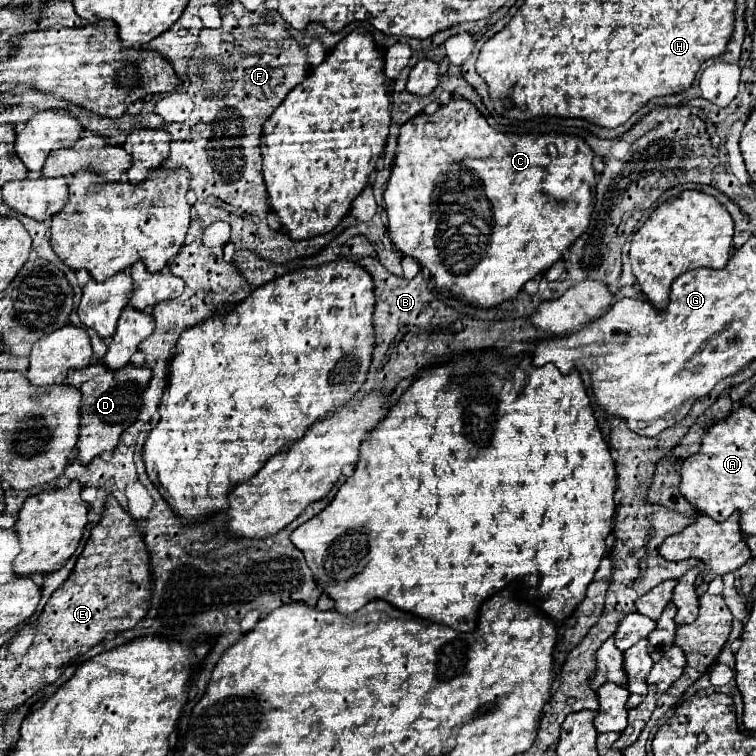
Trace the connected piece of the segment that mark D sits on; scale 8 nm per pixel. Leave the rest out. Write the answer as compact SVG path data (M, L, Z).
M92 363L86 369L72 369L68 373L68 383L78 387L82 393L82 421L80 421L80 439L78 439L78 459L82 465L88 465L94 457L104 451L112 451L124 429L136 421L142 407L142 393L152 379L152 369L136 367L132 363L124 365L118 371L106 369L104 363Z

